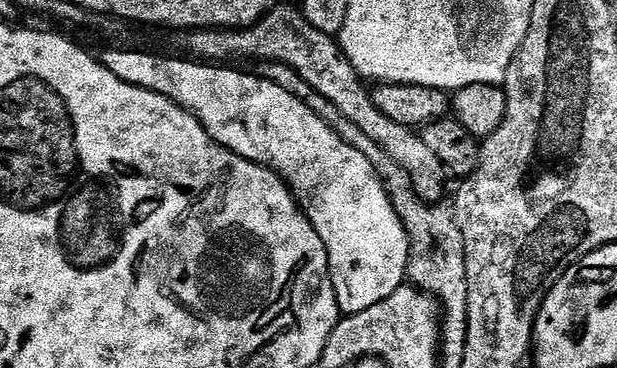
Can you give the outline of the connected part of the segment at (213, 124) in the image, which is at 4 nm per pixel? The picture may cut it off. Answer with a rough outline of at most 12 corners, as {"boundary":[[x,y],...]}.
{"boundary":[[110,48],[102,65],[273,170],[343,315],[407,281],[374,166],[257,73]]}

